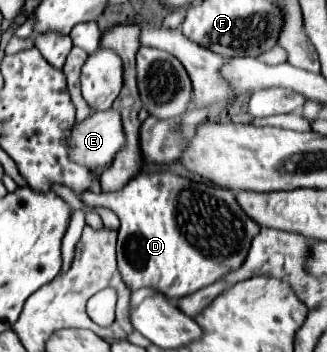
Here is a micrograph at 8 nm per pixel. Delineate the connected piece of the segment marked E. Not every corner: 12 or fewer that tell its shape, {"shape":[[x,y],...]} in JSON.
{"shape":[[108,109],[74,123],[68,157],[90,171],[114,161],[124,131]]}

